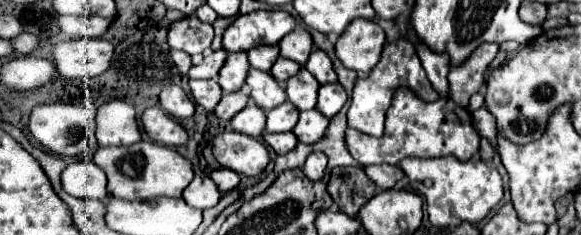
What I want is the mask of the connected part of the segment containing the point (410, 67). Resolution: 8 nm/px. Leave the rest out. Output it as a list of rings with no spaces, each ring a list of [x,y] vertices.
[[[398,39],[398,41],[388,43],[382,51],[380,63],[370,71],[370,75],[360,77],[356,81],[356,87],[354,87],[354,93],[352,93],[352,103],[350,103],[350,109],[348,109],[348,127],[358,129],[362,133],[368,133],[372,137],[382,137],[386,111],[392,105],[392,97],[394,97],[396,89],[400,89],[400,87],[408,87],[418,99],[422,99],[426,103],[440,99],[440,93],[428,81],[426,71],[422,69],[420,59],[414,51],[414,45],[408,39]]]

